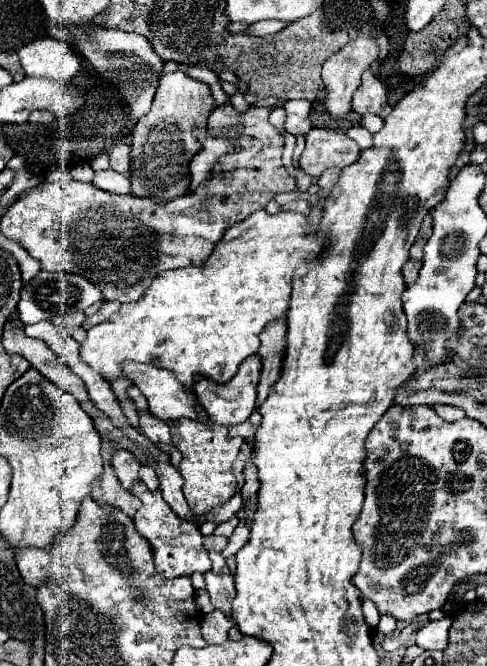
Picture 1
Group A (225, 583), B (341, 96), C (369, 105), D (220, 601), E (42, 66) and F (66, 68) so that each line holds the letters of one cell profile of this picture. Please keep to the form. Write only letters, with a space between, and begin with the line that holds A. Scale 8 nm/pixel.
A D
B
C
E F

